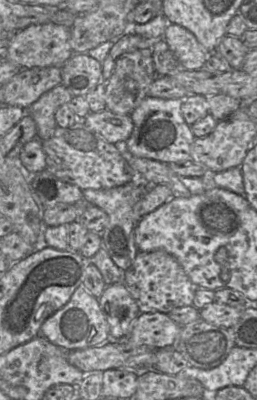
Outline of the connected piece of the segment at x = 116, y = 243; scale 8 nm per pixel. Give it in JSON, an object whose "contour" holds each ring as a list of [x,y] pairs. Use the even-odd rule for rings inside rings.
{"contour":[[[134,181],[109,189],[83,190],[83,199],[102,209],[108,216],[108,222],[100,233],[102,246],[106,249],[113,262],[127,270],[139,252],[135,243],[135,228],[139,220],[153,212],[173,197],[172,190],[165,185],[157,184],[146,190],[143,181]]]}

